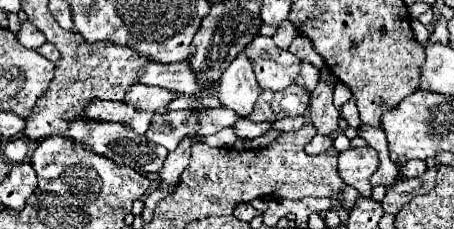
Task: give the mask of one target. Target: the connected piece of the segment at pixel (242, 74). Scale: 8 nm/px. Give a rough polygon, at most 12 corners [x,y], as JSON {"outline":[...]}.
{"outline":[[240,53],[222,73],[216,95],[248,117],[262,89]]}

